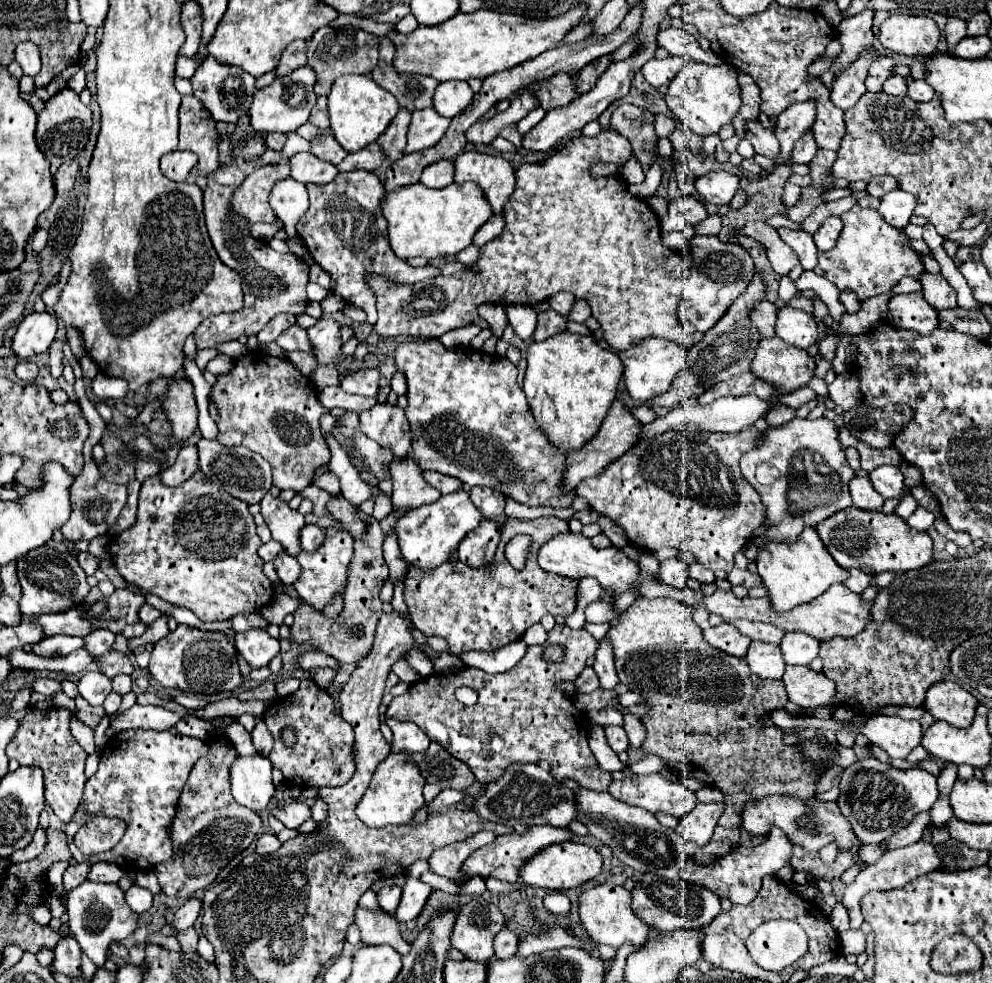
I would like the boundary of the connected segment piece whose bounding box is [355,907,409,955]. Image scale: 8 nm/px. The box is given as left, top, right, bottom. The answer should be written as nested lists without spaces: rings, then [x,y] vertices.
[[[357,907],[355,921],[361,929],[361,943],[365,945],[391,945],[401,955],[407,955],[409,943],[399,933],[399,923],[385,911],[371,913]]]

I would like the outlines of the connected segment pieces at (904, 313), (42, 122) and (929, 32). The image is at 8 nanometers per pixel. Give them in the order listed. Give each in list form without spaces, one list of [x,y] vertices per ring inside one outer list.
[[[923,293],[893,295],[889,299],[887,321],[897,329],[913,329],[921,335],[929,335],[939,327],[939,313],[931,309]]]
[[[61,89],[55,97],[51,97],[45,103],[45,109],[37,117],[39,121],[37,121],[35,141],[41,153],[51,163],[51,173],[55,173],[61,163],[75,159],[77,153],[85,147],[91,129],[91,109],[79,101],[77,93],[73,93],[71,89]]]
[[[891,15],[879,27],[881,45],[907,57],[933,53],[939,37],[935,21],[923,15]]]

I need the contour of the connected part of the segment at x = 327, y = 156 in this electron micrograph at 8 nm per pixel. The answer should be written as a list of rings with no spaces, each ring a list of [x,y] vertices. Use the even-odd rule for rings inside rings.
[[[321,135],[319,139],[313,139],[311,153],[323,161],[333,163],[333,165],[341,163],[349,155],[347,151],[343,151],[343,147],[339,147],[339,143],[333,139],[333,135]]]

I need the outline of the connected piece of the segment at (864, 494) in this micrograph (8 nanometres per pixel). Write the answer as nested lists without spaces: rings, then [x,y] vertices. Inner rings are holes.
[[[855,475],[855,479],[849,483],[849,491],[853,497],[853,507],[857,509],[881,509],[883,499],[879,499],[877,491],[871,487],[871,481],[867,475]]]

